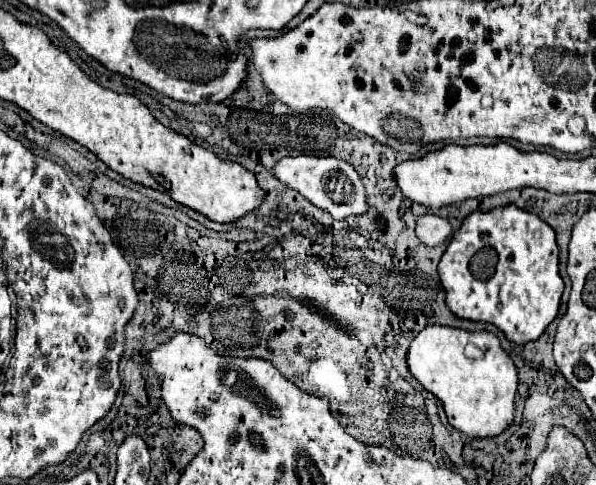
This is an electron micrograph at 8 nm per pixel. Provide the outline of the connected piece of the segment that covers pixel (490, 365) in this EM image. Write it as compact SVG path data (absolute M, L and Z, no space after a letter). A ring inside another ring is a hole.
M426 325L412 341L406 361L412 377L442 401L448 423L454 429L470 437L492 437L512 423L518 373L494 333ZM468 343L476 345L482 357L466 357L464 349Z

